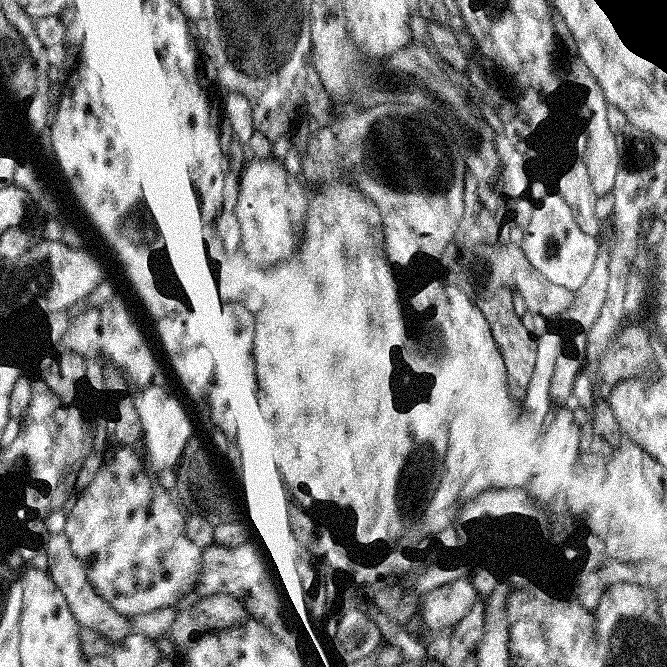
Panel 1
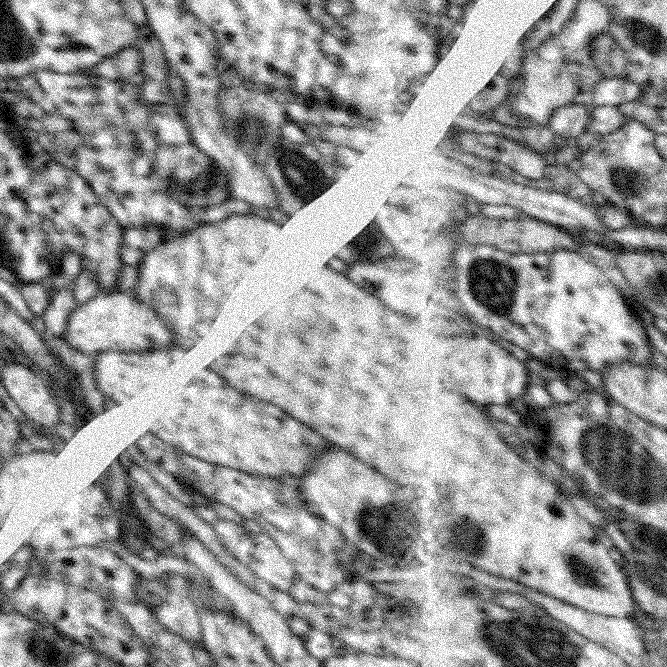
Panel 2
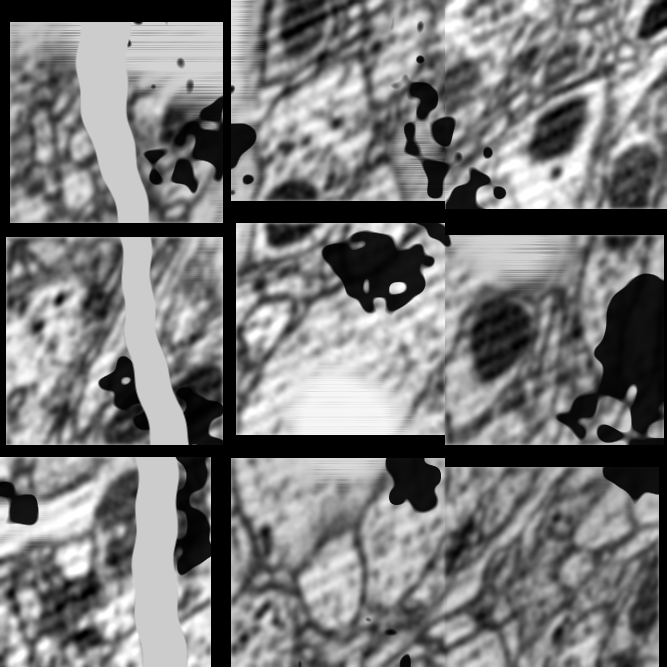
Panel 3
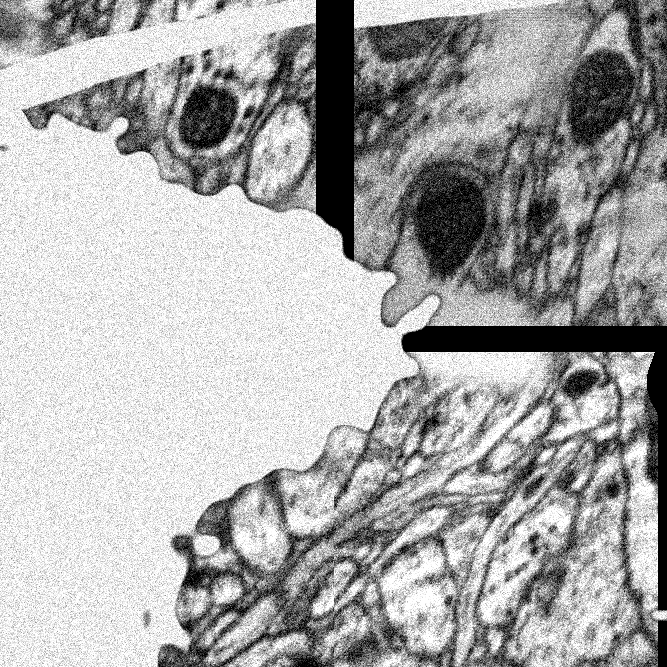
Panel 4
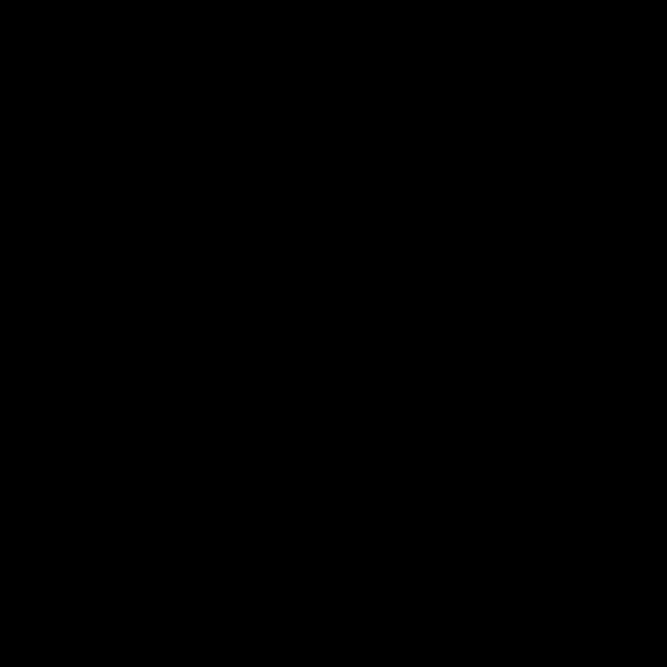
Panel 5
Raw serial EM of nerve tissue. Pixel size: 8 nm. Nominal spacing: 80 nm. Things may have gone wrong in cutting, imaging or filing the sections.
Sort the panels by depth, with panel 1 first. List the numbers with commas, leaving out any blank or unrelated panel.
1, 4, 2, 3

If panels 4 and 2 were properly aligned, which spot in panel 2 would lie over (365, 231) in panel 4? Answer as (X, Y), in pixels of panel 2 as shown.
(409, 445)

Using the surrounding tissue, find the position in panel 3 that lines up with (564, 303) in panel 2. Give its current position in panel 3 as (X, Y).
(317, 129)

